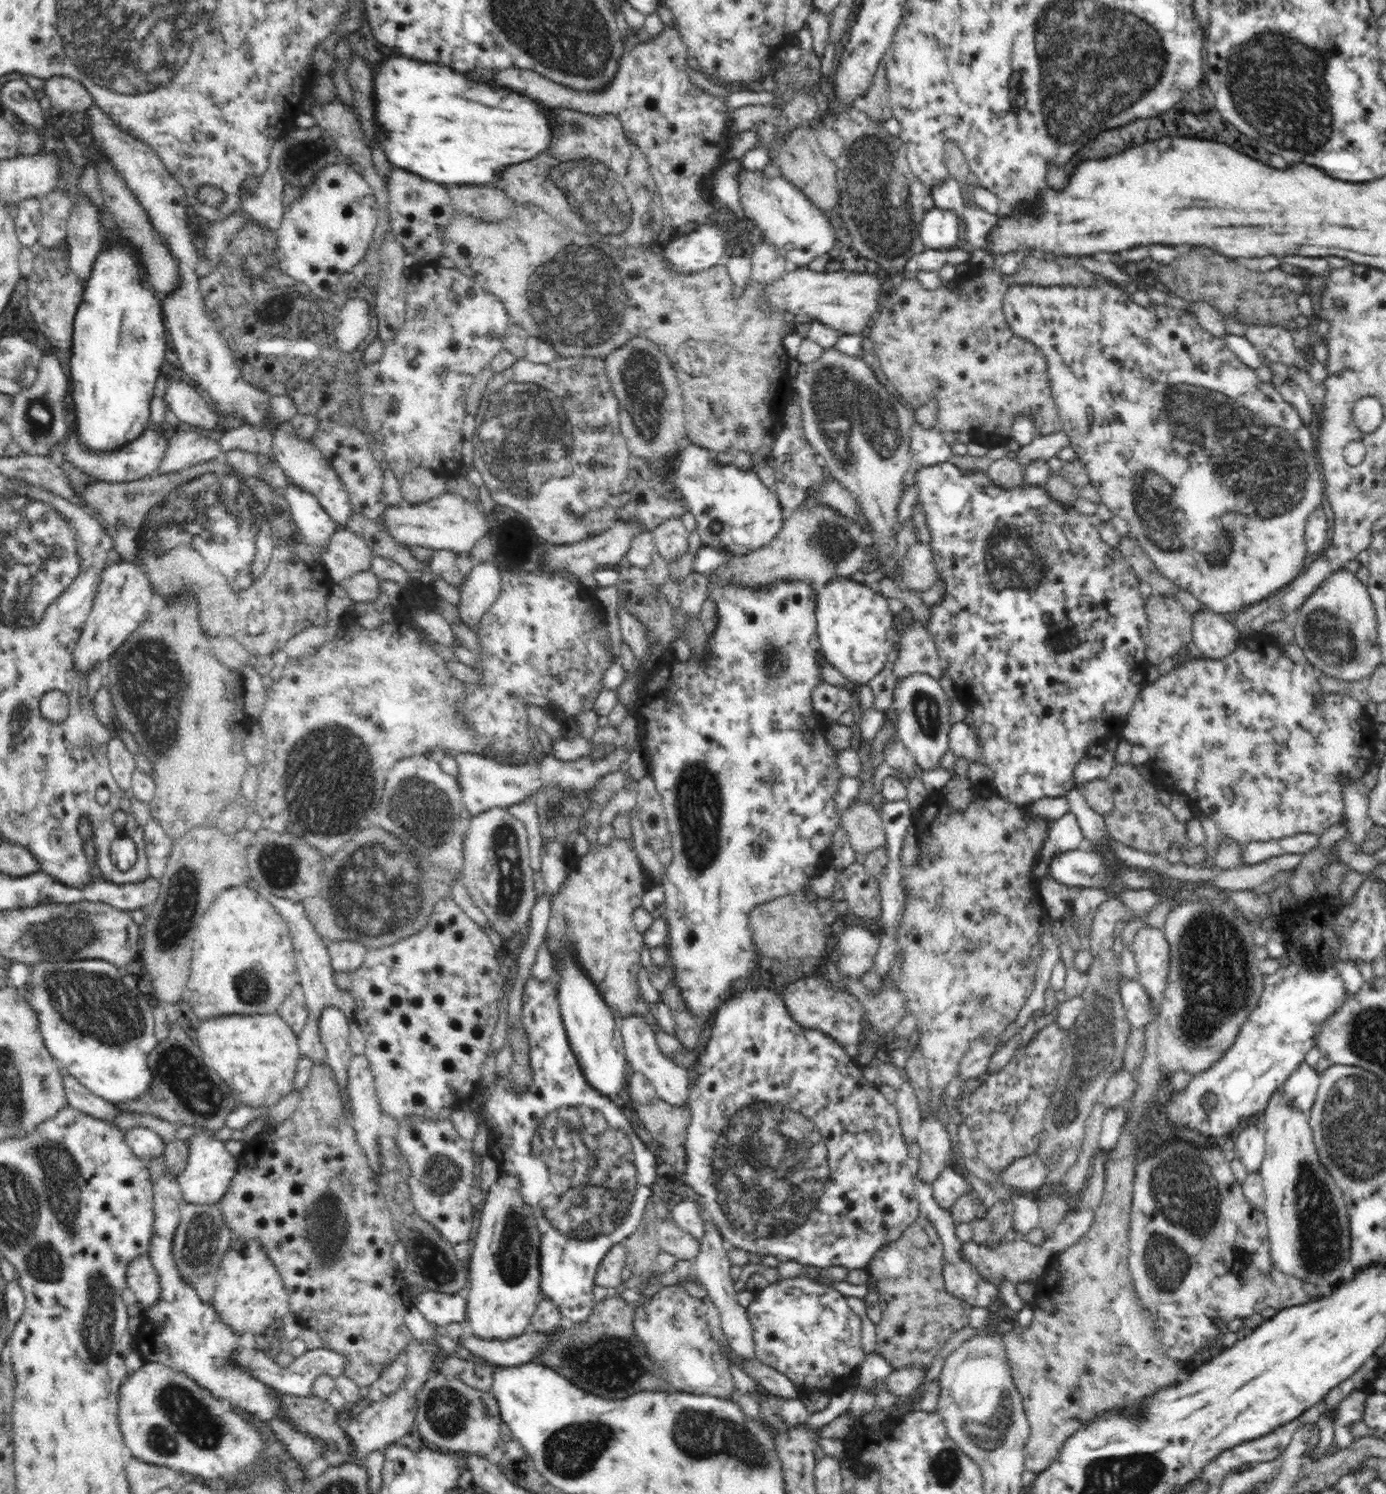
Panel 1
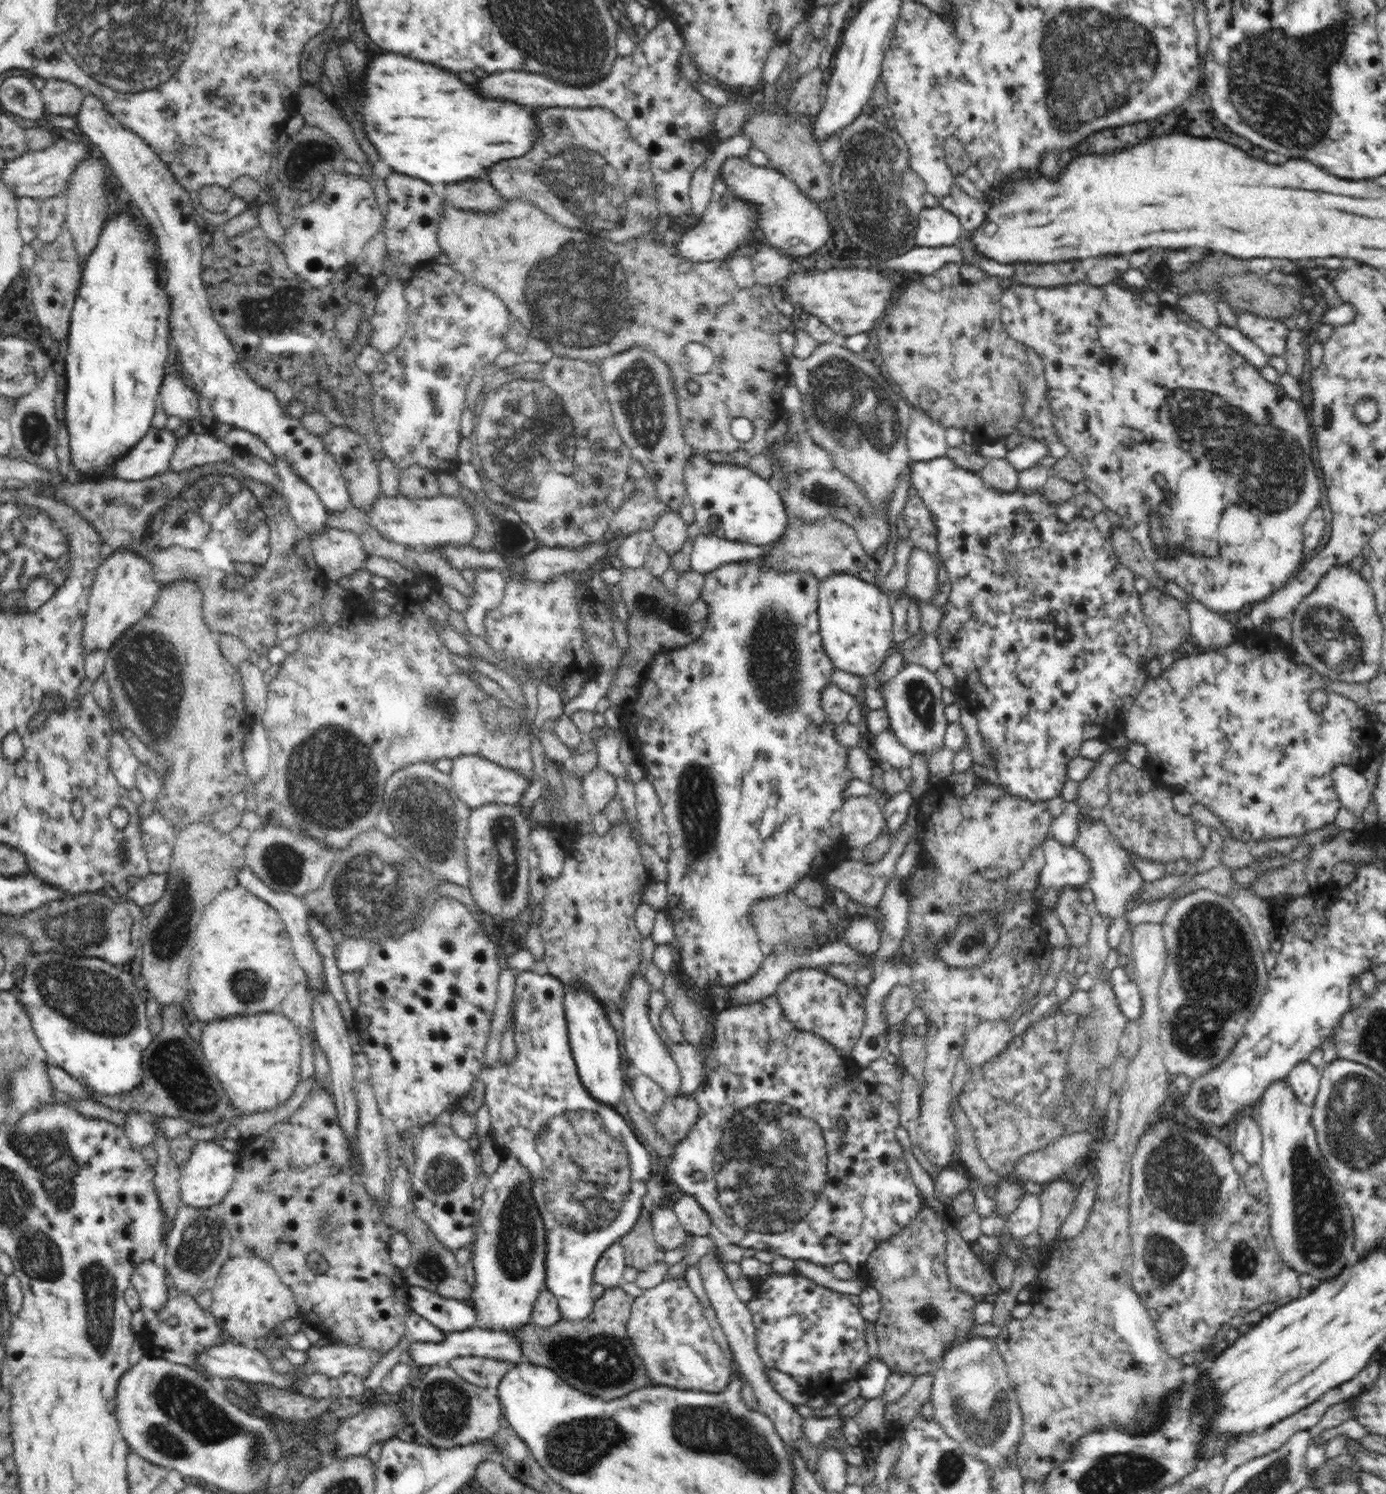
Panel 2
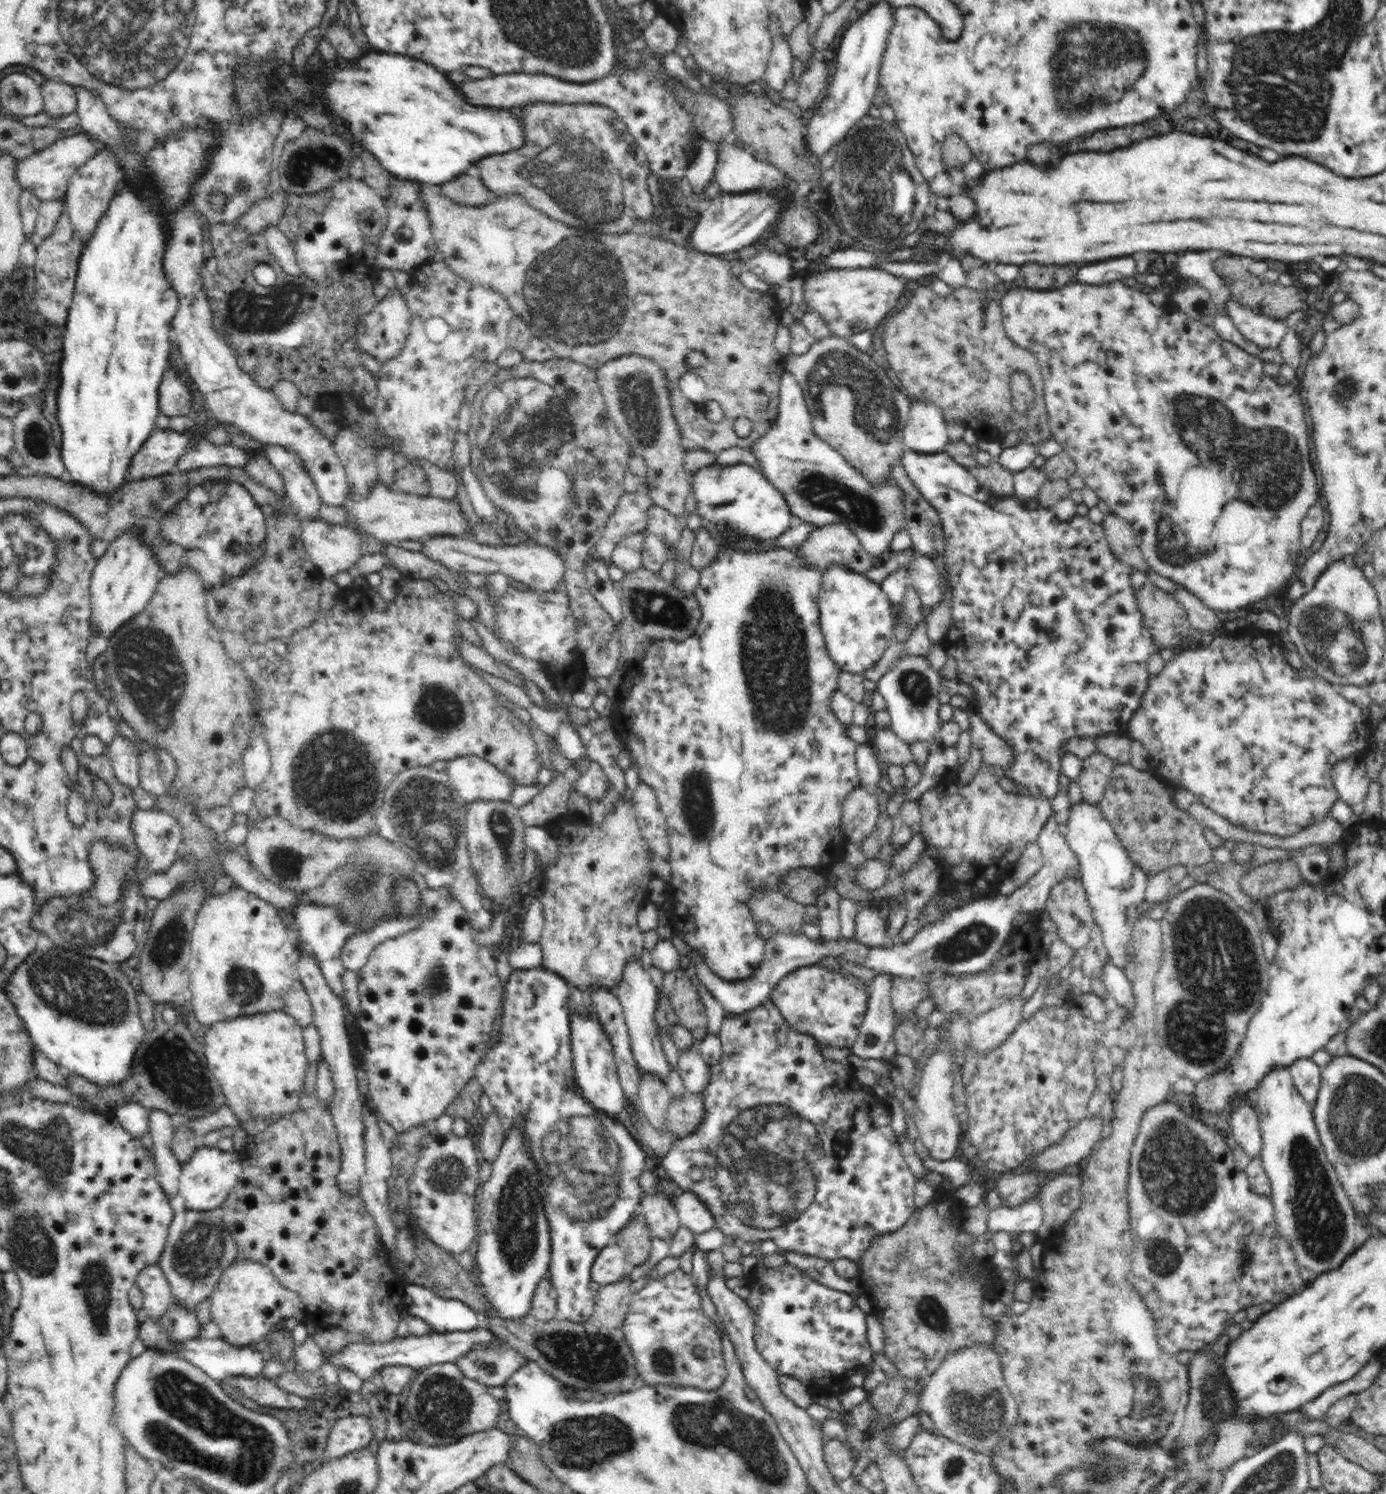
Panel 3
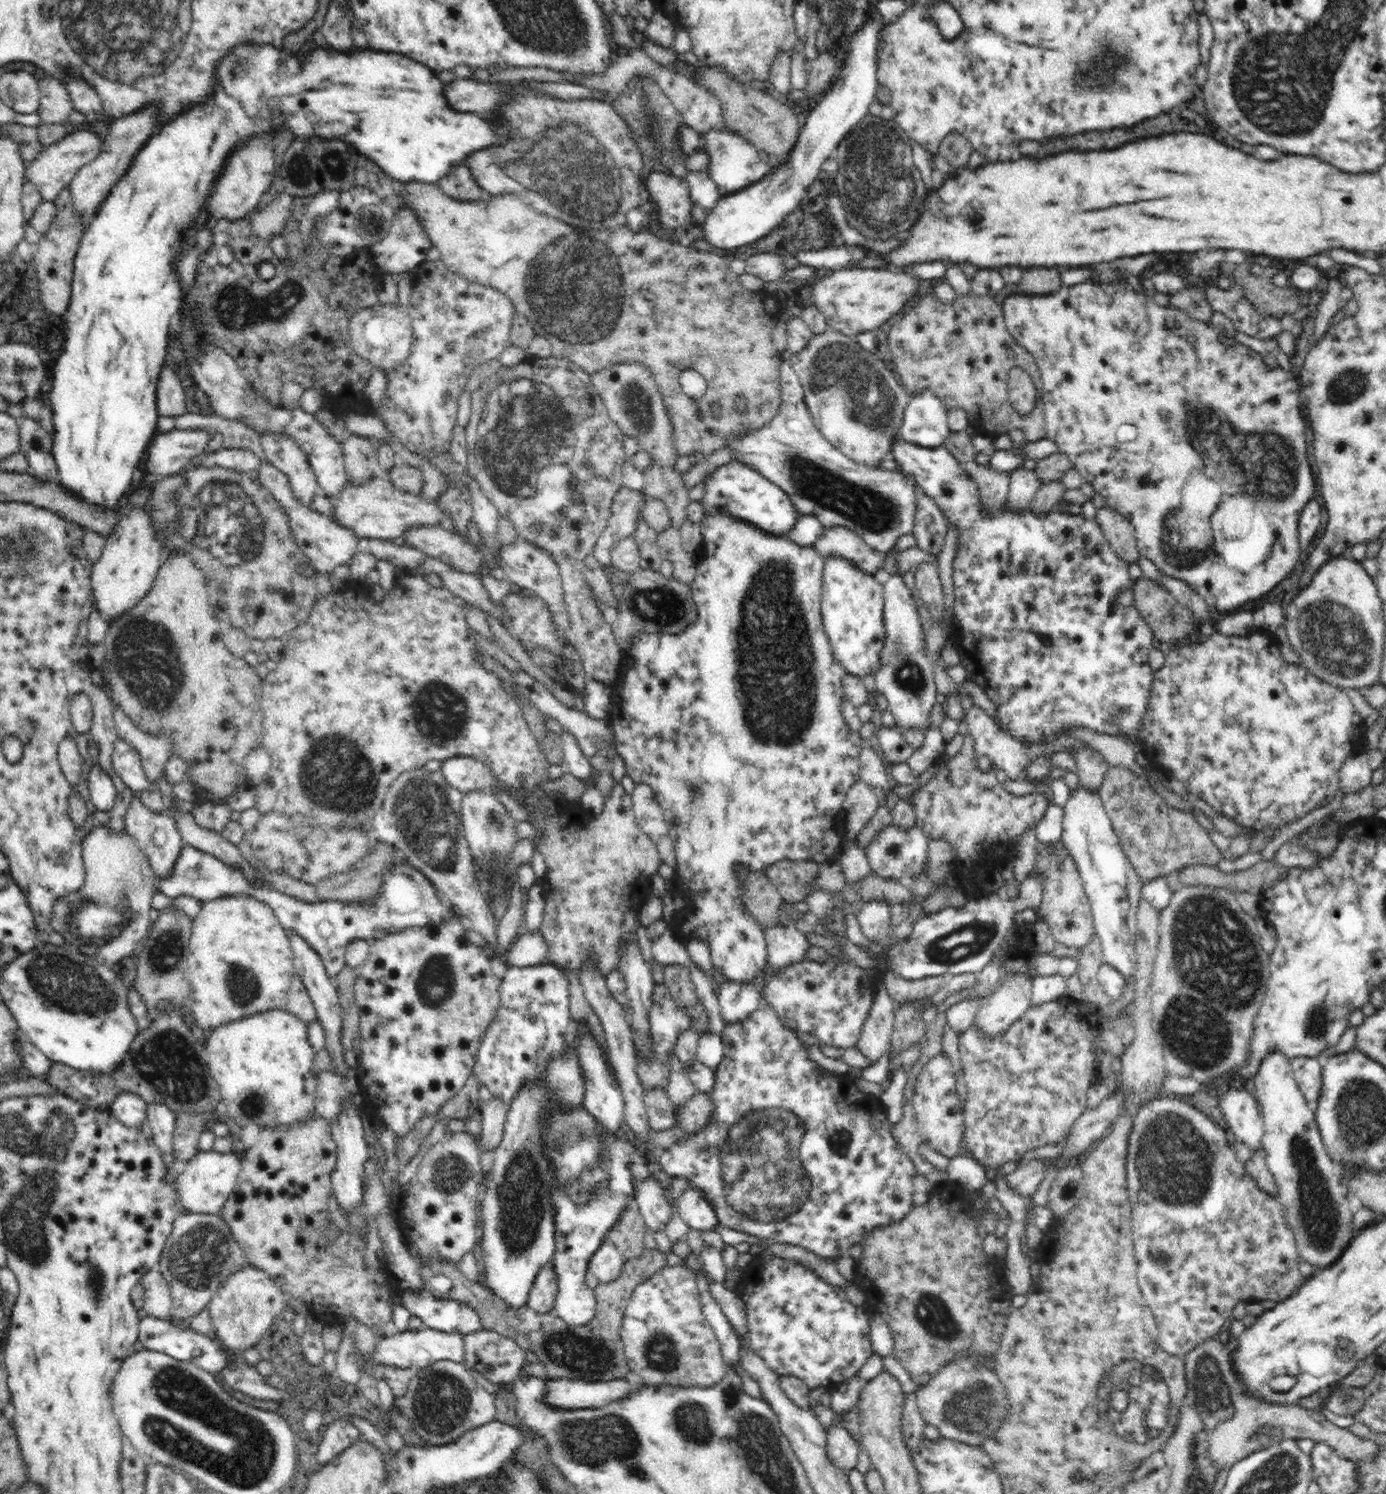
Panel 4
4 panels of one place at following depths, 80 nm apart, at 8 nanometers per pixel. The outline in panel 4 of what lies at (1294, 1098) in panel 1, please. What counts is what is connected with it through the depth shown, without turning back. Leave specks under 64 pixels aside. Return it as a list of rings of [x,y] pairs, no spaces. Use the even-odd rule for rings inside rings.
[[[1316,1057],[1291,1058],[1294,1076],[1305,1099],[1316,1101],[1321,1091],[1322,1062]]]

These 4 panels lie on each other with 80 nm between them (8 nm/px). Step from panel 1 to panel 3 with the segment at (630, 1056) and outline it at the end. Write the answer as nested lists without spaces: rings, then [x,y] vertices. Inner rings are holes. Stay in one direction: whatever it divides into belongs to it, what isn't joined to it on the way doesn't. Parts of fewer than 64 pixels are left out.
[[[628,961],[624,966],[622,980],[616,986],[615,993],[623,1009],[626,1025],[628,1026],[630,1046],[637,1067],[643,1074],[653,1074],[662,1081],[666,1080],[668,1074],[672,1072],[672,1067],[670,1067],[668,1057],[662,1050],[656,1031],[657,1022],[655,1021],[656,1002],[660,994],[660,988],[652,982],[648,970],[642,967],[640,961]]]

